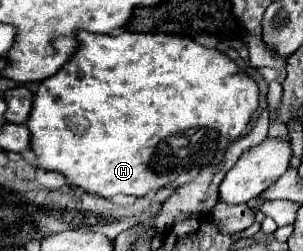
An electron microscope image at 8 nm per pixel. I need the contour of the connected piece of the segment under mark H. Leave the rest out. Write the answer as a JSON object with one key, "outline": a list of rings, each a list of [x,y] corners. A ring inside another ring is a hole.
{"outline":[[[77,32],[77,36],[81,40],[81,46],[73,54],[73,58],[57,74],[39,82],[39,88],[33,98],[33,110],[31,110],[27,128],[31,130],[31,150],[39,158],[37,166],[43,170],[63,172],[73,186],[83,188],[85,192],[101,194],[103,198],[111,198],[115,194],[145,196],[149,192],[157,192],[165,184],[171,184],[177,176],[203,166],[203,158],[205,158],[205,166],[209,166],[211,158],[223,154],[227,150],[227,146],[245,132],[247,124],[251,122],[251,116],[259,108],[259,86],[257,86],[255,78],[249,76],[247,72],[239,70],[237,62],[231,60],[225,52],[209,50],[209,48],[197,44],[193,38],[166,33],[138,32],[121,32],[117,36],[115,34]]]}

